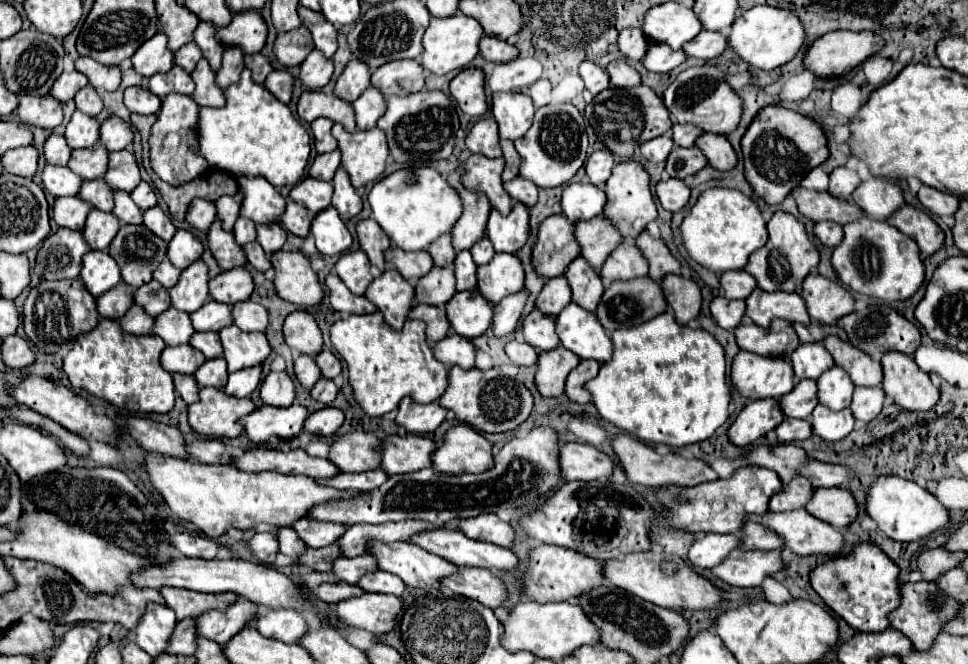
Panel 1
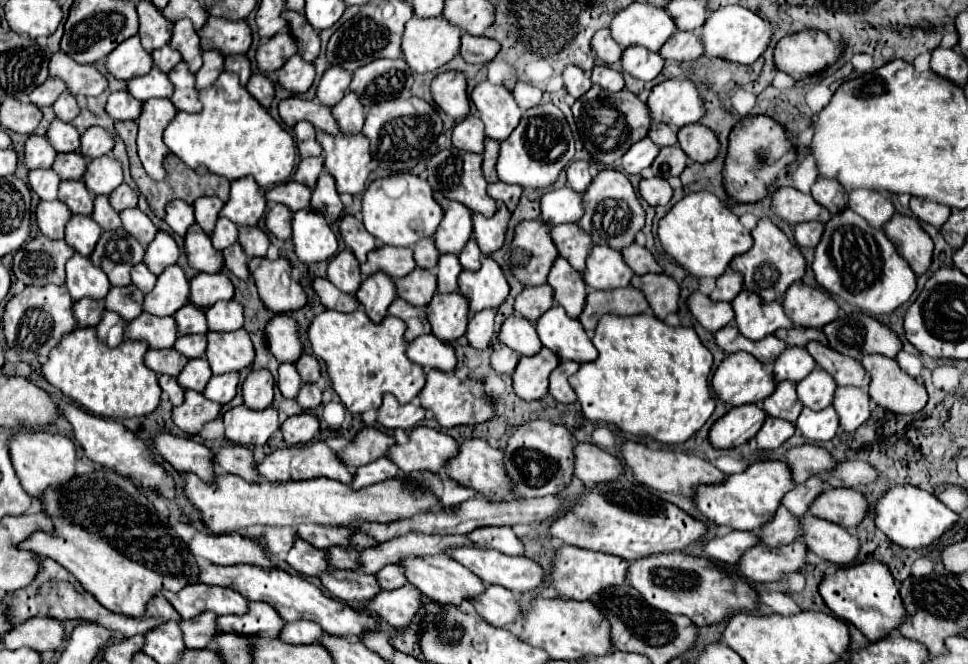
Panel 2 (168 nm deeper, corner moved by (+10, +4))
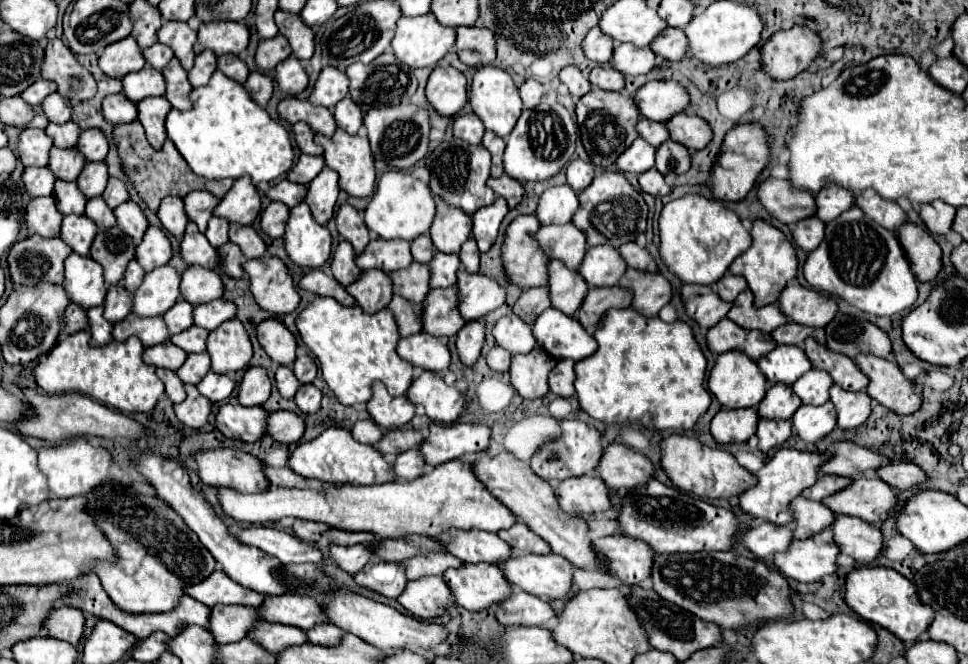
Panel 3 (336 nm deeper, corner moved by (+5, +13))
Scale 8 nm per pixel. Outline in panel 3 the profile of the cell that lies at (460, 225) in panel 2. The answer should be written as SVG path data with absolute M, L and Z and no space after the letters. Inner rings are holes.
M435 197L437 215L431 225L431 239L437 251L459 253L461 245L471 237L473 221L471 215L463 213L459 207L447 205L441 197Z

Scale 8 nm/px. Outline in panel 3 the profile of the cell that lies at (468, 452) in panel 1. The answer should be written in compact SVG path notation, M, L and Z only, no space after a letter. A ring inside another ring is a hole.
M485 449L473 461L473 471L495 499L499 499L507 509L511 509L511 513L515 513L519 521L523 521L533 533L537 533L543 541L549 543L553 553L565 557L567 561L571 561L575 567L581 567L581 569L593 569L593 571L603 569L601 561L591 549L591 539L587 537L587 531L589 531L587 523L581 517L567 515L565 511L561 511L557 505L553 487L547 481L535 477L535 473L529 469L525 461L517 459L507 451L491 455Z

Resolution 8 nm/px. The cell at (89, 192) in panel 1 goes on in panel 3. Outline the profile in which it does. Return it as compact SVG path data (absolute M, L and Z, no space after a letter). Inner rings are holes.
M57 181L53 197L57 199L59 211L63 215L71 215L71 213L83 215L85 213L87 199L83 199L83 193L75 181Z

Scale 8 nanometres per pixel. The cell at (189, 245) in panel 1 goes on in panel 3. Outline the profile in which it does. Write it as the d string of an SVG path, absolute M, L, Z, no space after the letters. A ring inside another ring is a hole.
M149 227L143 241L135 249L135 259L145 271L153 271L155 267L169 263L171 255L171 241L161 227Z

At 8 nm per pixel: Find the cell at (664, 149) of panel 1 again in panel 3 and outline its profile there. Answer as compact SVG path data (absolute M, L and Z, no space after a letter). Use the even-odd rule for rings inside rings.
M641 137L617 159L617 169L619 171L633 171L633 173L643 173L655 165L655 147L647 145Z

